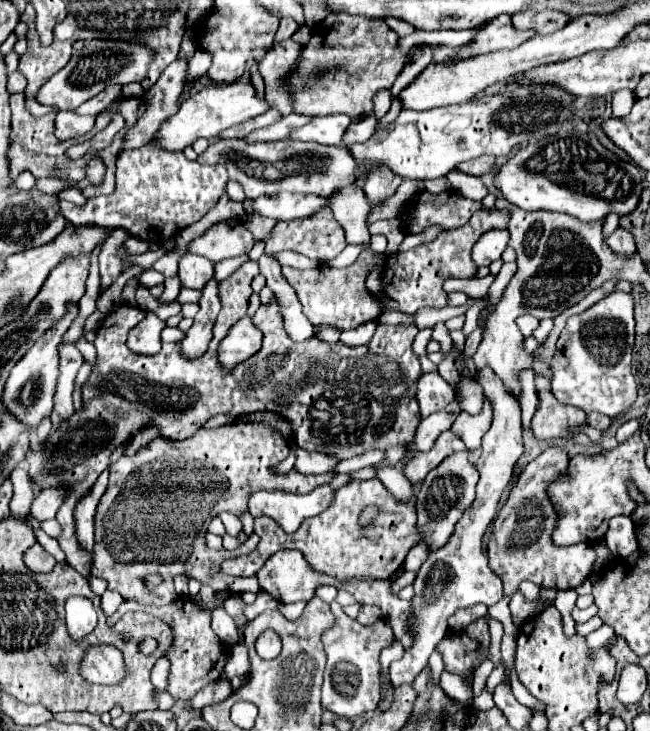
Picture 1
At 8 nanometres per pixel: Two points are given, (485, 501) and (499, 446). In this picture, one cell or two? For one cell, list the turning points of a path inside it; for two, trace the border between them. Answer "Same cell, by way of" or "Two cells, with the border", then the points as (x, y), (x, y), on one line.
Same cell, by way of (493, 474)

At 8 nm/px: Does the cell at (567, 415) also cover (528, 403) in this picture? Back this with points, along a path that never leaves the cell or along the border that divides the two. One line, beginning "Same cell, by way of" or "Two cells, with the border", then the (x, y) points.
Two cells, with the border (530, 430), (530, 423), (532, 417), (534, 416), (534, 413), (536, 413), (536, 409), (539, 405), (538, 394), (535, 388), (536, 375)

